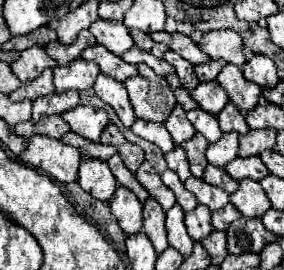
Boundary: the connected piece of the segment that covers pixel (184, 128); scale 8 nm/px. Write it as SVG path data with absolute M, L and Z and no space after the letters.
M180 105L174 107L174 111L170 113L170 117L166 119L164 125L170 131L170 135L172 135L172 139L174 139L176 145L182 145L184 141L188 141L196 133L194 127L192 127L192 123L186 119L186 111Z

